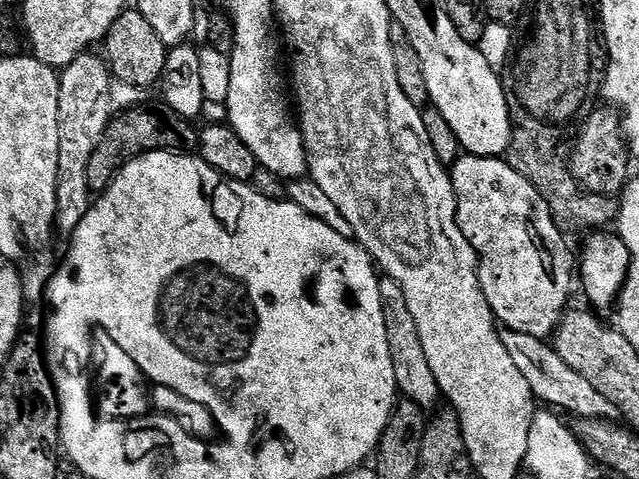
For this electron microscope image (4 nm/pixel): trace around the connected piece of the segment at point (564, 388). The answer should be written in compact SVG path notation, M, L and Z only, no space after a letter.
M502 328L500 330L501 334L501 342L503 343L503 347L507 347L507 355L511 355L512 361L515 362L515 367L523 374L523 379L527 379L527 387L531 387L531 391L533 392L534 398L538 402L541 401L542 406L552 407L554 410L562 411L561 409L566 409L567 412L573 413L572 416L574 418L578 417L586 417L587 419L595 419L596 417L600 417L602 419L613 419L618 416L617 408L615 407L615 403L611 403L611 399L606 399L605 396L600 391L595 391L595 387L591 387L591 383L587 383L587 379L583 379L583 375L578 375L576 371L571 371L571 367L567 367L567 363L563 363L563 359L559 359L559 355L556 351L554 351L552 344L548 340L536 337L535 335L523 335L523 331L511 331L510 329Z

